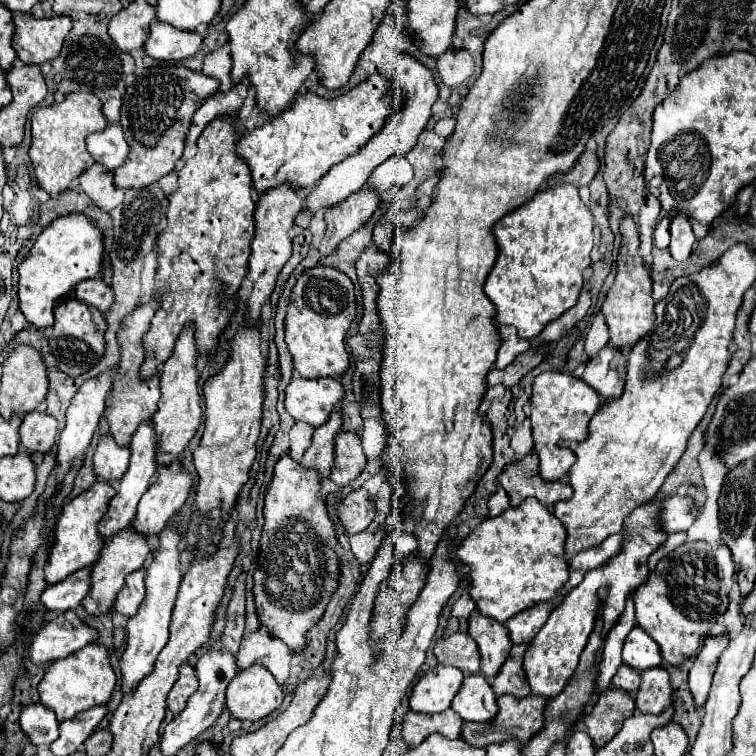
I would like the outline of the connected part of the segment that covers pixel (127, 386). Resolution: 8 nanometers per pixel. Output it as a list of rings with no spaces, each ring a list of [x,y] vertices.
[[[152,296],[152,300],[140,308],[136,308],[130,316],[124,318],[122,328],[118,330],[118,342],[122,348],[122,356],[120,356],[120,364],[118,364],[118,372],[112,378],[112,400],[110,400],[110,410],[106,412],[106,426],[108,426],[108,434],[120,444],[120,446],[128,446],[136,428],[142,422],[150,422],[154,416],[154,410],[158,408],[156,402],[160,398],[160,384],[158,384],[158,376],[152,376],[150,380],[140,380],[138,372],[140,372],[140,364],[144,362],[144,346],[142,346],[142,336],[148,332],[150,328],[150,320],[154,316],[154,312],[158,310],[156,306],[156,296]]]

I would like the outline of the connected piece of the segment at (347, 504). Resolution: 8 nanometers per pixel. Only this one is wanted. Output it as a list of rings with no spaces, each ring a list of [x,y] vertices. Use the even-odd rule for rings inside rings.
[[[358,488],[358,490],[350,492],[348,496],[344,496],[342,502],[338,502],[336,512],[338,512],[338,520],[340,520],[342,528],[346,530],[348,536],[352,536],[352,534],[358,534],[368,528],[368,524],[372,522],[374,514],[376,514],[376,508],[374,508],[366,488]]]

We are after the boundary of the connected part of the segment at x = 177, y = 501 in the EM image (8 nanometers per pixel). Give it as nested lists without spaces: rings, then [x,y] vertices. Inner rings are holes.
[[[180,460],[170,468],[160,468],[156,482],[142,496],[130,528],[142,532],[142,536],[160,536],[168,520],[186,502],[190,488],[192,476],[180,468]]]

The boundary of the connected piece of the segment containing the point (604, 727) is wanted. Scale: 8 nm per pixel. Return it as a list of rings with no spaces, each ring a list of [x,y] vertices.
[[[608,688],[602,692],[592,706],[592,710],[584,716],[586,732],[590,734],[596,748],[608,744],[616,732],[620,732],[620,724],[636,710],[634,698],[618,688]]]

